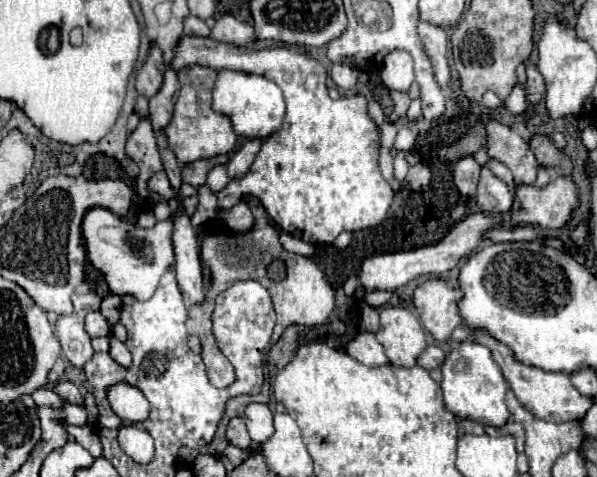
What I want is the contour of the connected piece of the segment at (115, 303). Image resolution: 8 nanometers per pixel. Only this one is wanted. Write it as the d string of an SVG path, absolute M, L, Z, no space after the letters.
M116 294L104 300L104 306L100 306L100 312L108 318L108 322L116 324L120 320L120 304L122 304L122 298Z

